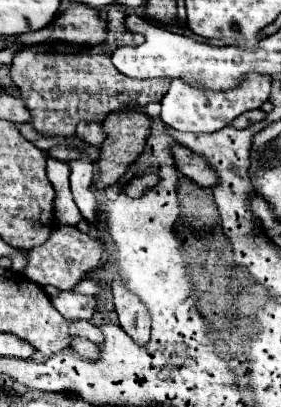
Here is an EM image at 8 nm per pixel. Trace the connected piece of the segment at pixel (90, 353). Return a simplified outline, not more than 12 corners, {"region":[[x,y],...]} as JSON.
{"region":[[73,336],[69,348],[85,360],[97,360],[97,346]]}

